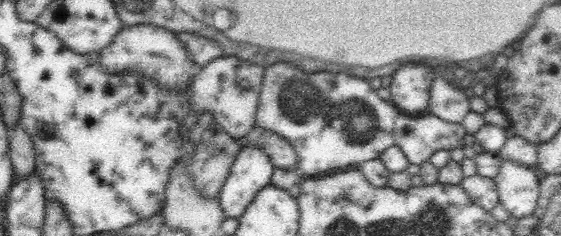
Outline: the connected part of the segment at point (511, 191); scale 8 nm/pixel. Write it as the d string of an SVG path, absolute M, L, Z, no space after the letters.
M502 157L501 160L499 174L494 178L498 192L498 200L509 211L510 216L517 219L534 214L539 196L540 173L534 166L525 166L514 160L505 160Z

